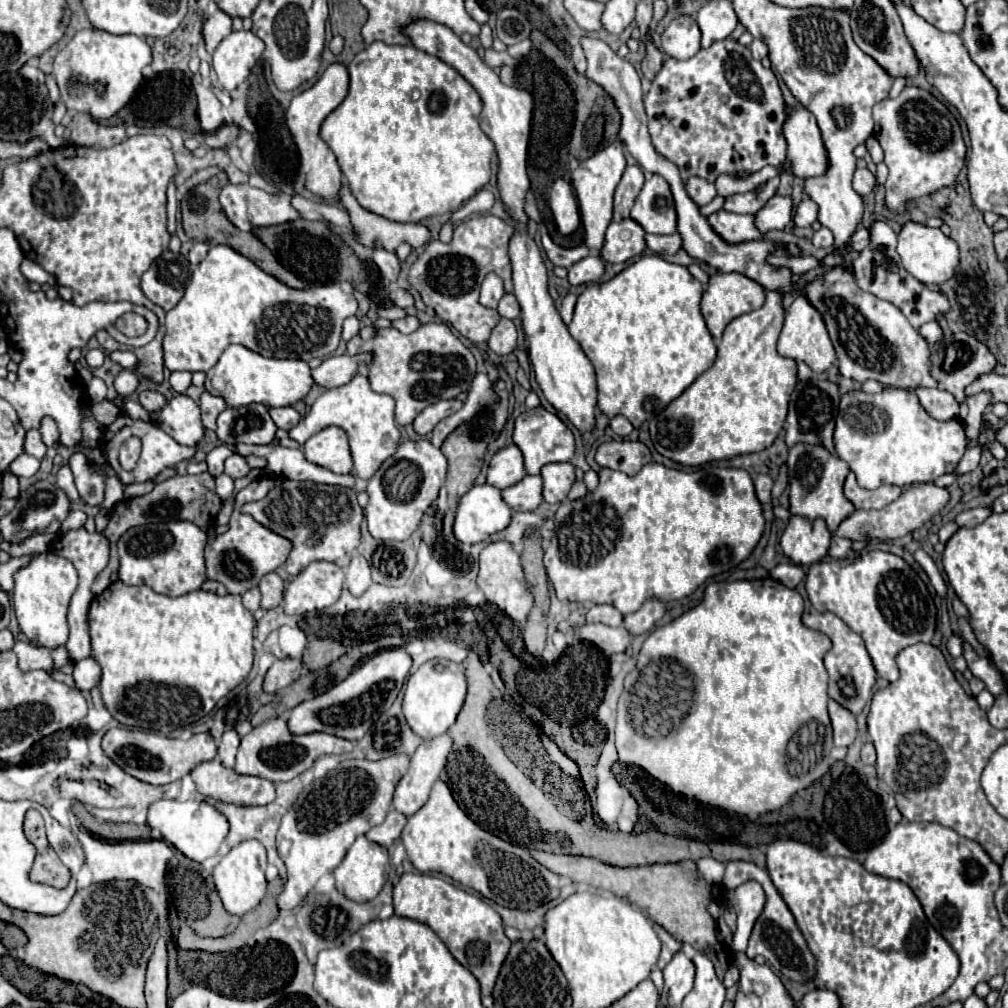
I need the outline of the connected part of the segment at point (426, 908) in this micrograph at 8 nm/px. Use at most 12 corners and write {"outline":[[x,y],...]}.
{"outline":[[427,874],[393,888],[397,916],[427,924],[493,992],[511,948],[481,898]]}

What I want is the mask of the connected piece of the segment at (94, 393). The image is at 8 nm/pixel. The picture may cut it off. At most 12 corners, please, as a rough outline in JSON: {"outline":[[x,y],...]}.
{"outline":[[93,376],[87,382],[87,398],[91,404],[103,402],[107,386]]}

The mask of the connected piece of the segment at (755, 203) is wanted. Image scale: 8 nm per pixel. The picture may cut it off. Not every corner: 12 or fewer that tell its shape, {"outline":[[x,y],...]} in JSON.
{"outline":[[779,178],[767,182],[761,192],[733,194],[723,210],[755,214],[777,192]]}

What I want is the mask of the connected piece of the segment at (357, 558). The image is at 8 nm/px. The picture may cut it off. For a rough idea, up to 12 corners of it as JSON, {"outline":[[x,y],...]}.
{"outline":[[361,554],[345,568],[345,586],[361,596],[371,586],[371,570]]}

